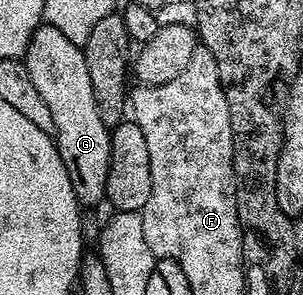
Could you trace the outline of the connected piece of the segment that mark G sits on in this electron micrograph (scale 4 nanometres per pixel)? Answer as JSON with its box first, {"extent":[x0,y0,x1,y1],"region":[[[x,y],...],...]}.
{"extent":[24,21,111,209],"region":[[[45,21],[38,24],[34,36],[28,41],[24,56],[28,77],[36,85],[41,99],[52,112],[54,125],[52,138],[58,145],[60,161],[68,169],[68,181],[72,181],[72,193],[76,193],[79,204],[89,209],[106,198],[108,171],[110,169],[111,128],[104,125],[96,97],[92,93],[92,80],[88,78],[86,52],[77,47],[60,29]]]}

